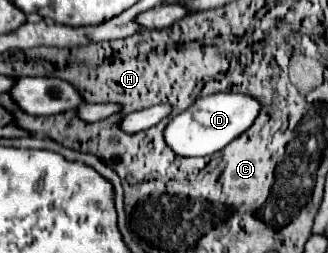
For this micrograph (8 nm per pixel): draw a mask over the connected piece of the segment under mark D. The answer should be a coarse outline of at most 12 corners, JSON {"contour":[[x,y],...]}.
{"contour":[[234,92],[194,100],[164,128],[178,156],[222,150],[260,112]]}

